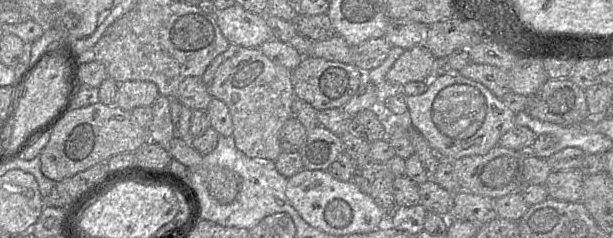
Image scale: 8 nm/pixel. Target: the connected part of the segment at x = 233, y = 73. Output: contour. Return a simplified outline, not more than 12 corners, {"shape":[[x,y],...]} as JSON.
{"shape":[[230,44],[201,78],[236,148],[276,161],[292,70]]}

